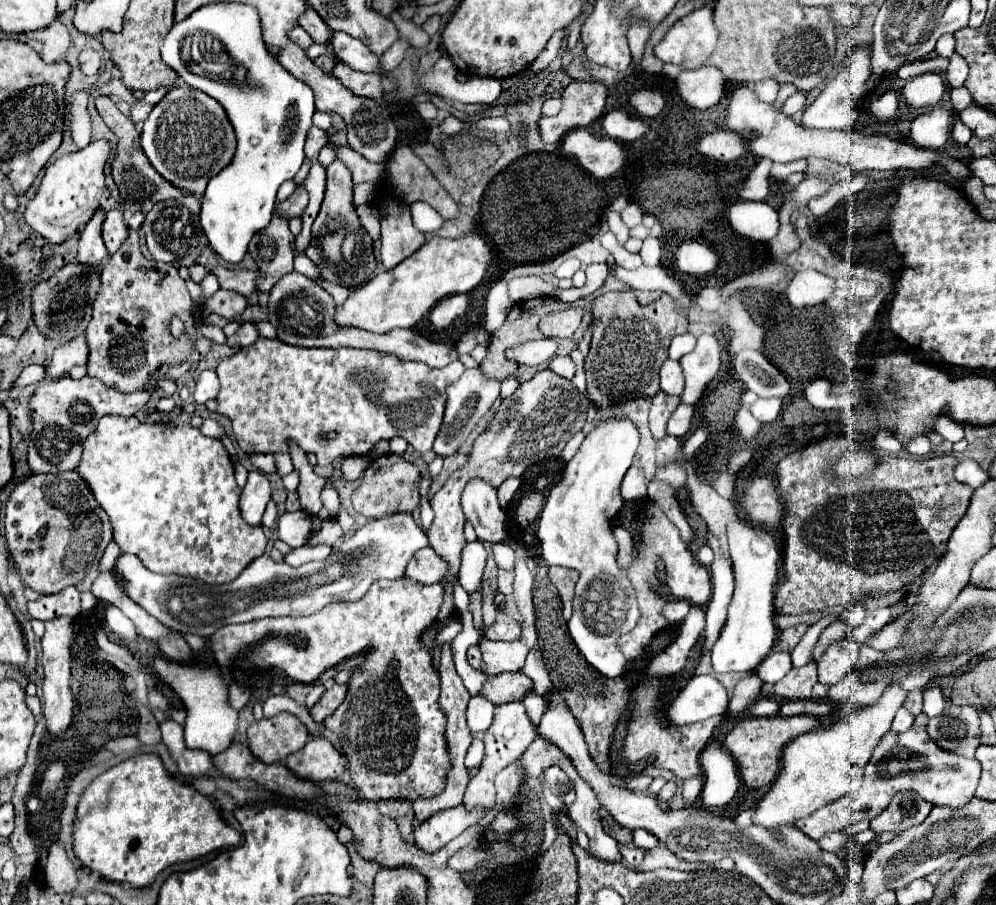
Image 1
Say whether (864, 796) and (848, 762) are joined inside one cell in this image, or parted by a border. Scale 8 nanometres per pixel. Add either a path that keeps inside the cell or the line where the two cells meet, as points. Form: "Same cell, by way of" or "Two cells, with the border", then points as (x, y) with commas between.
Two cells, with the border (812, 814), (816, 813), (821, 807), (825, 807), (825, 805), (861, 787), (865, 767), (871, 760), (875, 747), (892, 730)

